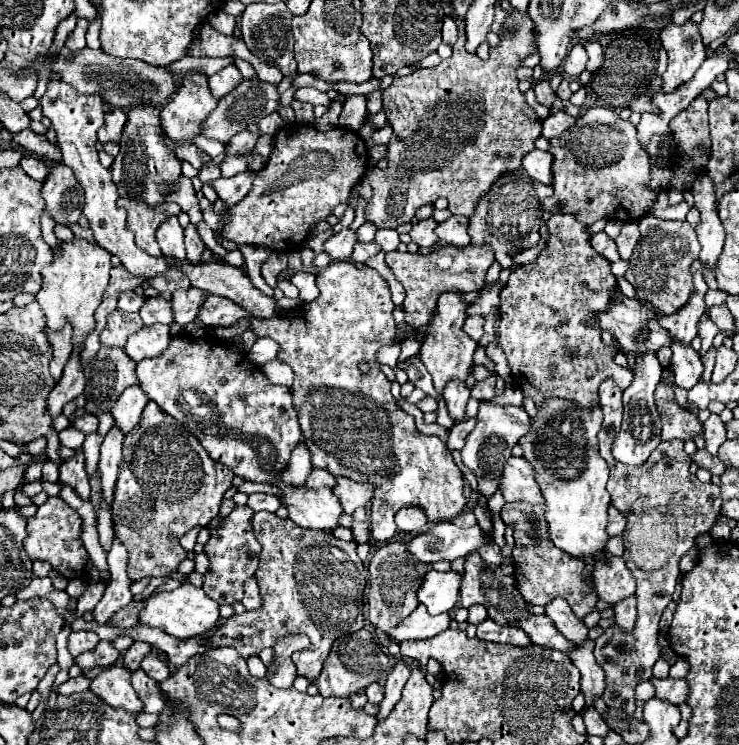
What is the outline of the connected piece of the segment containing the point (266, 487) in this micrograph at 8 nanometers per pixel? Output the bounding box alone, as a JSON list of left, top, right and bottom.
[237,481,278,495]

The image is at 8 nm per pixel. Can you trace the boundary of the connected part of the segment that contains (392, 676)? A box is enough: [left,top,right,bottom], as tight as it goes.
[378,662,410,720]

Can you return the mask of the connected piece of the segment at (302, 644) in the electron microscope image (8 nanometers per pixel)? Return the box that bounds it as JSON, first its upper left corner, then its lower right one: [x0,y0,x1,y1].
[266,634,310,688]

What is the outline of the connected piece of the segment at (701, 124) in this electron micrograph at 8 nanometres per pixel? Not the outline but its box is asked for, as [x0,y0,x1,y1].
[670,96,710,190]

